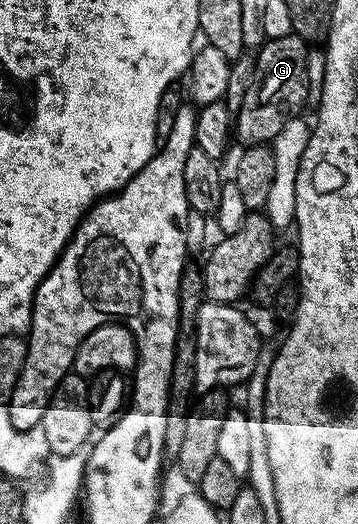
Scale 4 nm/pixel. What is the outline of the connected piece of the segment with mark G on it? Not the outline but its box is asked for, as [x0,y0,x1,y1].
[234,33,309,146]

